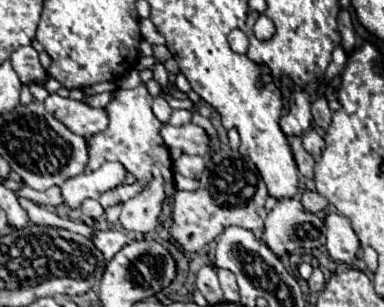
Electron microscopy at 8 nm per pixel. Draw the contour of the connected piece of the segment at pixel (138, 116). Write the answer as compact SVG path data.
M139 84L133 90L125 90L125 88L117 88L113 92L113 100L103 108L107 112L109 118L109 126L103 132L91 134L85 138L87 148L89 148L89 162L87 162L87 170L95 170L99 164L103 164L103 160L117 160L125 166L125 170L129 174L135 176L133 184L119 184L115 188L111 188L109 192L105 192L99 202L103 208L115 206L115 204L123 204L125 200L133 198L135 194L139 194L153 178L163 178L163 186L165 186L165 200L163 200L163 208L159 214L159 224L165 224L165 220L171 216L171 206L173 206L173 192L175 192L175 182L173 182L173 162L169 156L169 148L161 138L161 128L163 122L159 122L151 110L151 94L147 92L145 84Z

